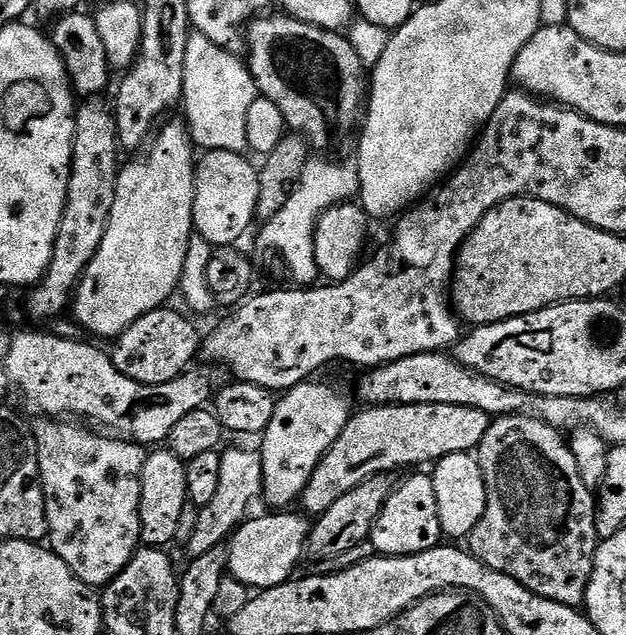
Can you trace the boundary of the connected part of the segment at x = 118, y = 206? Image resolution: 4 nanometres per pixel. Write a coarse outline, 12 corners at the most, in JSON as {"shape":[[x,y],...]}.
{"shape":[[169,121],[119,168],[75,319],[117,339],[178,293],[196,146]]}

